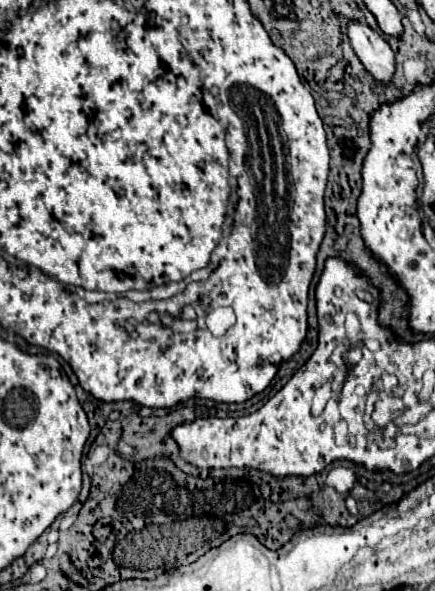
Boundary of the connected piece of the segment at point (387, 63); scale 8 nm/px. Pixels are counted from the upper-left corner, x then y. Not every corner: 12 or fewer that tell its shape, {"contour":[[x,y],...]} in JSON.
{"contour":[[350,19],[348,37],[378,81],[394,75],[388,41],[368,23]]}

